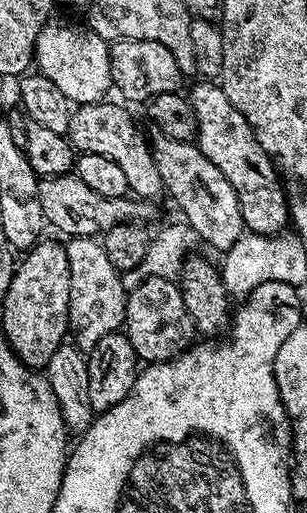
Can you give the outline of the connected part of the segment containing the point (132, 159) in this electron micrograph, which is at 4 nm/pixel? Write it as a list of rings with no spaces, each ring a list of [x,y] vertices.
[[[110,102],[82,104],[74,107],[73,117],[69,122],[67,139],[78,153],[90,152],[109,158],[123,170],[129,183],[129,192],[137,198],[154,198],[162,195],[163,185],[159,170],[153,161],[153,150],[150,141],[145,141],[139,125],[125,108]]]

